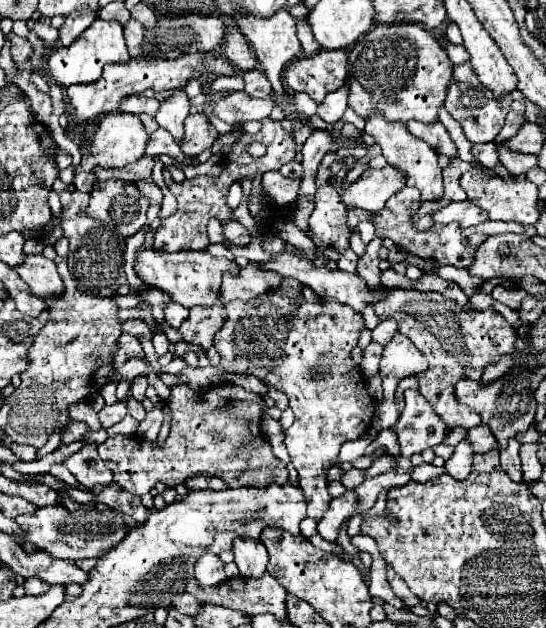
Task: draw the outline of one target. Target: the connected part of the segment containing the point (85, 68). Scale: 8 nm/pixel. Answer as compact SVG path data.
M97 18L69 48L59 48L49 56L49 64L47 64L47 72L51 76L53 82L63 84L63 86L71 86L71 84L89 84L95 82L105 64L127 64L131 58L127 54L127 46L125 46L125 36L123 36L123 26L115 20L101 20Z

